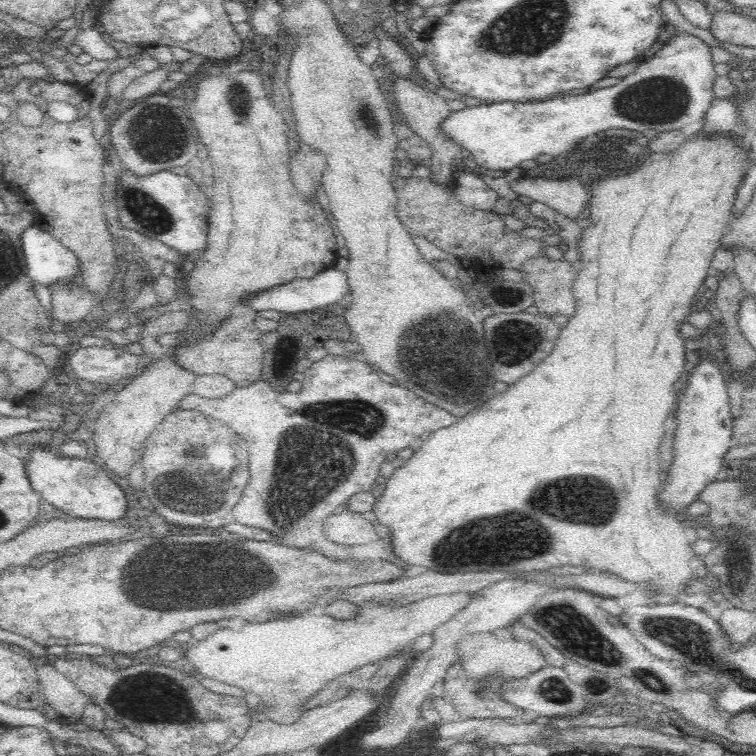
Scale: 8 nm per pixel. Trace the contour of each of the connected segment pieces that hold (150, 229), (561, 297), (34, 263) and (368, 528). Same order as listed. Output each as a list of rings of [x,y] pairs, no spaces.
[[[125,169],[113,187],[119,227],[135,230],[148,238],[163,242],[184,255],[206,249],[208,212],[212,202],[188,174],[181,176],[172,170],[159,170],[140,176]]]
[[[549,256],[530,258],[524,262],[522,273],[522,280],[534,287],[534,305],[541,314],[548,316],[561,314],[570,318],[576,312],[572,286],[574,286],[574,280],[578,278],[578,269],[568,261],[551,259]]]
[[[32,225],[21,234],[22,250],[33,282],[48,286],[52,281],[79,281],[75,276],[77,258],[52,233]]]
[[[341,511],[323,523],[323,533],[340,544],[368,544],[380,536],[374,532],[374,524],[356,512]]]

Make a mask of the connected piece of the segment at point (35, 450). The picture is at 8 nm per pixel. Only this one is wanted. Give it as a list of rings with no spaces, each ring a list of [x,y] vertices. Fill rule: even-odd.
[[[31,445],[23,448],[24,470],[28,481],[41,501],[53,509],[68,513],[72,519],[118,521],[127,509],[126,495],[92,456],[78,458],[57,453],[52,445]]]

